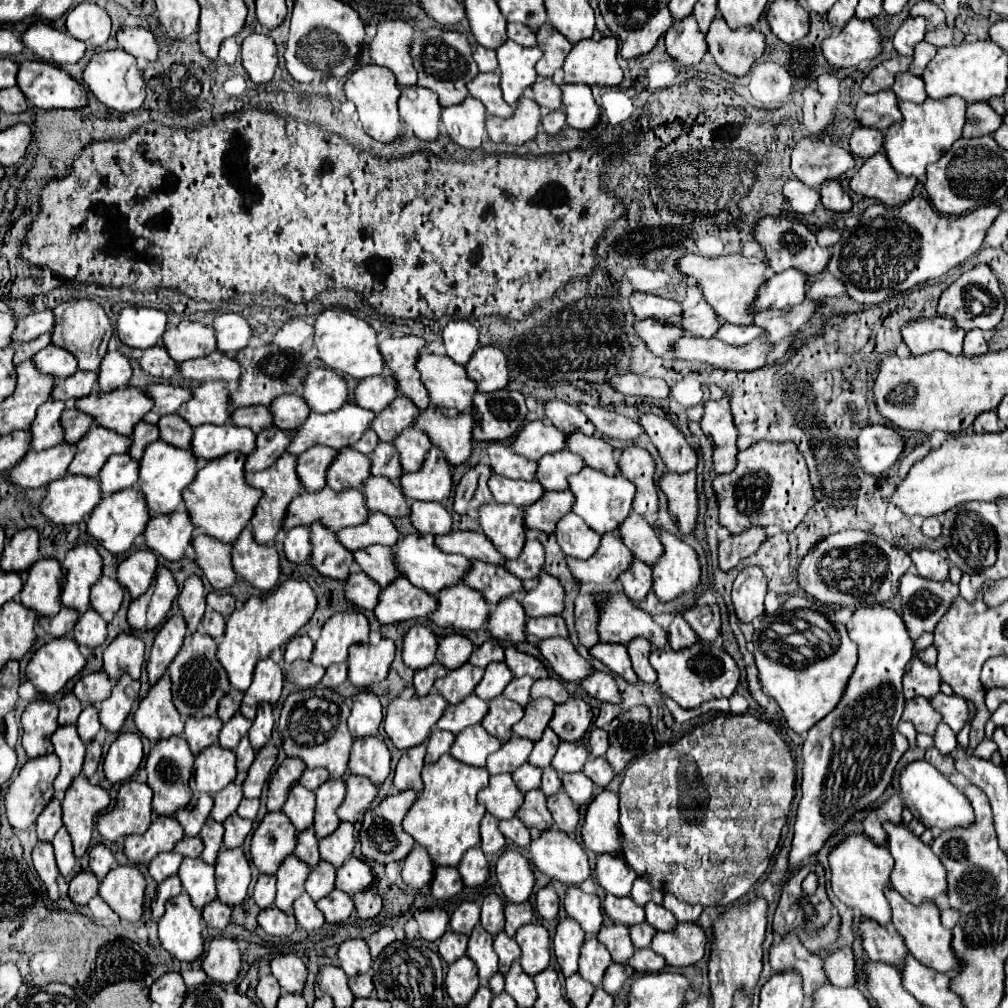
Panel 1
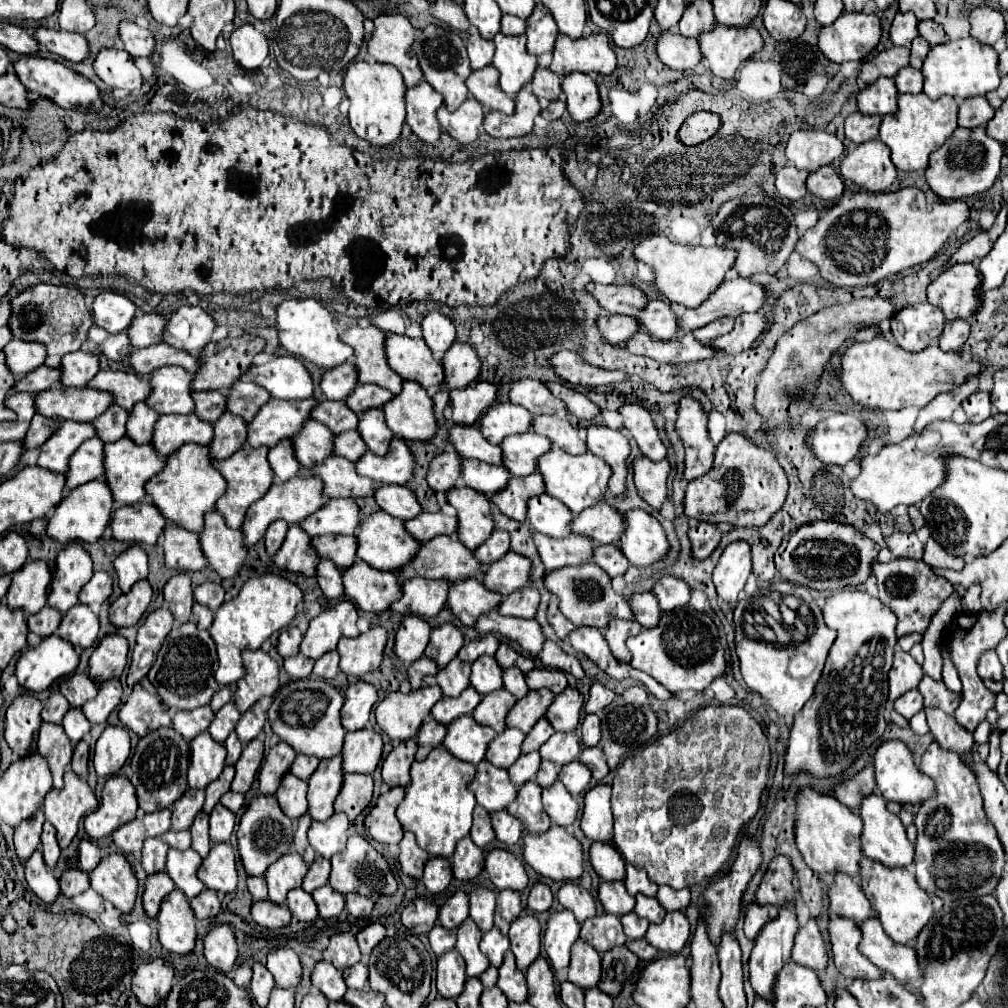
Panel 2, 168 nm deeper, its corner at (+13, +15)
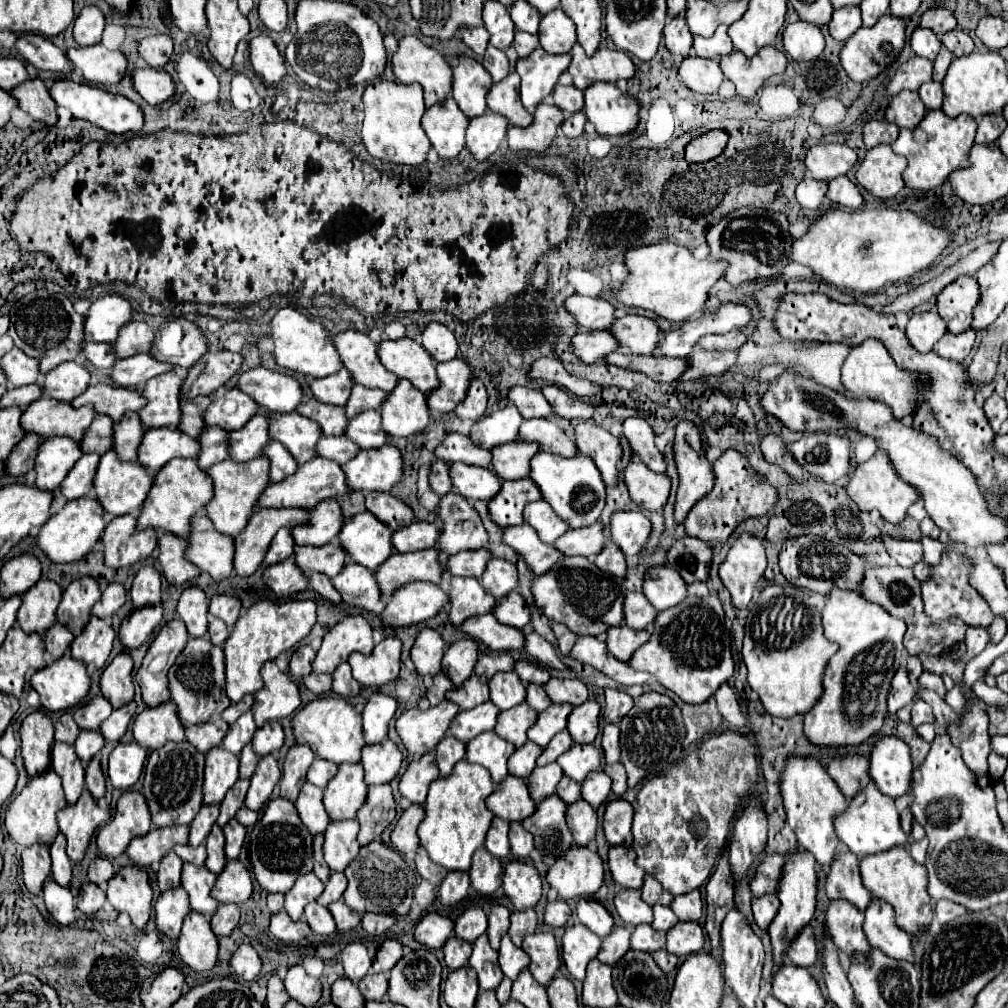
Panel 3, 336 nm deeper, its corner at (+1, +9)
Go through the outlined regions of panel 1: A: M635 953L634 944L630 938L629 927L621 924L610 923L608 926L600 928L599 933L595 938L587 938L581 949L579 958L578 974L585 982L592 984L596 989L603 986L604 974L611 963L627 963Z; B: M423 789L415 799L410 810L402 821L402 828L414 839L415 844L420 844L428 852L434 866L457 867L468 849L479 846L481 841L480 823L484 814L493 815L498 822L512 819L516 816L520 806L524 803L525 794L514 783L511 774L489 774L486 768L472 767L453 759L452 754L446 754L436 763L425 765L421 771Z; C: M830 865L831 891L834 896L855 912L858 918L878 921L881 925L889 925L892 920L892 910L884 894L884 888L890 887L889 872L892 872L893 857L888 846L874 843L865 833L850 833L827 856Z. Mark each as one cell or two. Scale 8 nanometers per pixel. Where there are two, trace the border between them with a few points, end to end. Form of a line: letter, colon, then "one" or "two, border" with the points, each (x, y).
A: two, border (596, 937), (606, 949), (613, 961)
B: two, border (491, 775), (488, 778), (487, 785), (476, 794), (476, 800), (483, 806), (486, 812)
C: one

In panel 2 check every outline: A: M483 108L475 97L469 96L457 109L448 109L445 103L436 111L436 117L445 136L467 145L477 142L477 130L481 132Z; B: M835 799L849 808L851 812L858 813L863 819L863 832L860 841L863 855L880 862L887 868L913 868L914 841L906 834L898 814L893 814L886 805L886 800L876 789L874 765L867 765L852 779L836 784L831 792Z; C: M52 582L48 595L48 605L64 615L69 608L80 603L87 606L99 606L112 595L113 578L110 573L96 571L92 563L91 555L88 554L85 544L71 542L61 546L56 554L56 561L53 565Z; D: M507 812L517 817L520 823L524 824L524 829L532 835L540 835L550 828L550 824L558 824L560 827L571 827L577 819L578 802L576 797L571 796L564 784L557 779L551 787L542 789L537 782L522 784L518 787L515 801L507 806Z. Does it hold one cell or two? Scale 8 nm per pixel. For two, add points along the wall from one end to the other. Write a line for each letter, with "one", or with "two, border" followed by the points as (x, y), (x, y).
A: one
B: two, border (876, 792), (871, 793), (862, 800), (859, 804), (858, 812)
C: two, border (95, 570), (82, 586), (77, 596), (79, 602)
D: two, border (542, 789), (541, 804), (546, 816), (552, 822)

